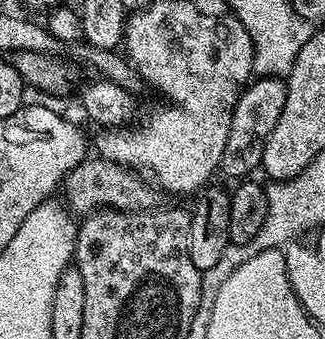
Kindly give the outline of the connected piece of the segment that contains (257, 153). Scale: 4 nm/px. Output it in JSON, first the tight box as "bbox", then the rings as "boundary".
{"bbox":[219,76,288,179],"boundary":[[[258,76],[256,80],[242,89],[241,98],[237,100],[237,106],[234,107],[231,115],[227,147],[223,147],[219,166],[222,174],[225,172],[229,177],[245,179],[261,169],[267,139],[271,135],[271,131],[275,131],[275,123],[279,123],[279,115],[283,115],[288,90],[288,84],[282,78],[263,76]]]}

